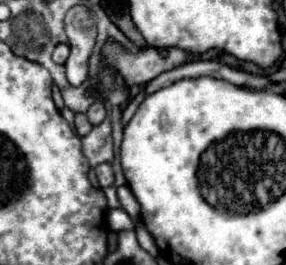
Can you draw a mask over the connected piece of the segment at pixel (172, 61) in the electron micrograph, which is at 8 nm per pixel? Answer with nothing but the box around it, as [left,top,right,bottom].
[102,45,201,85]

